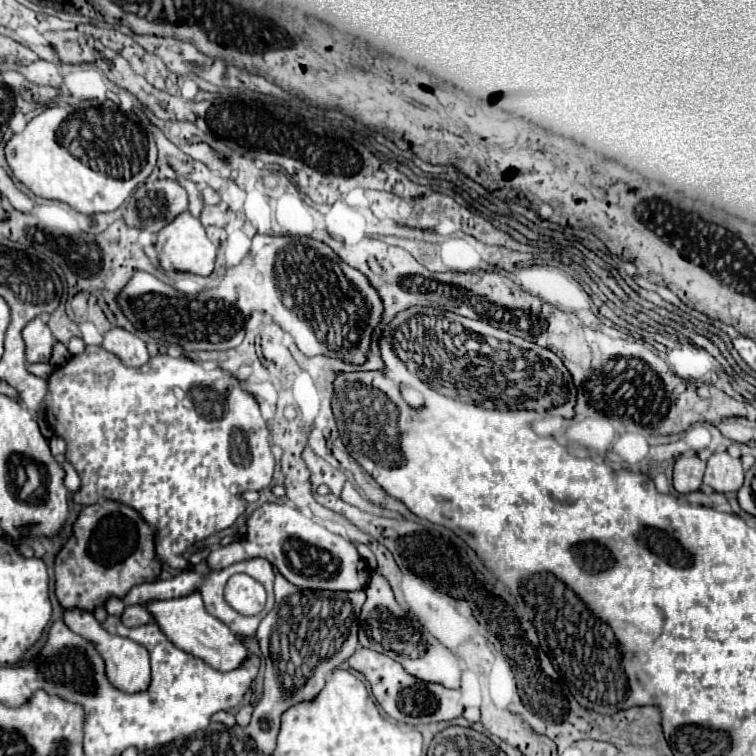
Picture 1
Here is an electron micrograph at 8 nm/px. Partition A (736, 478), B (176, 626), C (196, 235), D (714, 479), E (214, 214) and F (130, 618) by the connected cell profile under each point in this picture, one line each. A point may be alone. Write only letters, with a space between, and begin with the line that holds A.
A D
B
C
E
F

